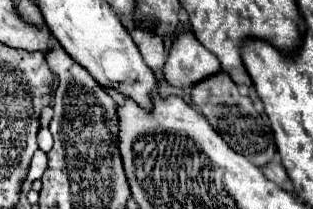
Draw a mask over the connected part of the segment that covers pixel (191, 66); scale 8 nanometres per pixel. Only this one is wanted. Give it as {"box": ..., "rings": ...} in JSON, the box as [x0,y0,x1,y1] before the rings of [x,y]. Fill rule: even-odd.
{"box":[165,31,221,87],"rings":[[[191,31],[181,33],[165,61],[165,81],[173,87],[193,87],[205,77],[221,71],[219,59],[209,53]]]}

